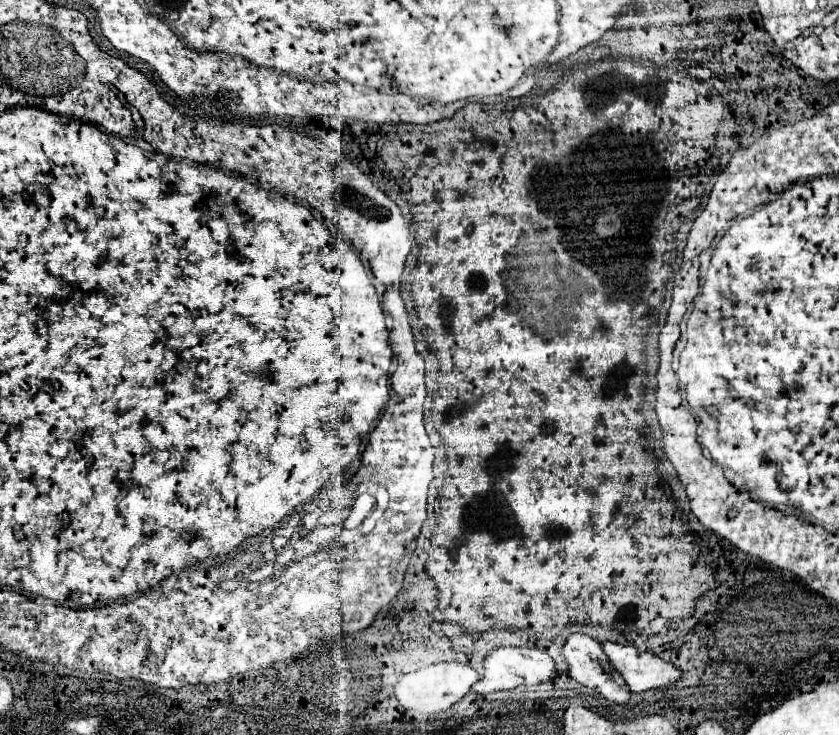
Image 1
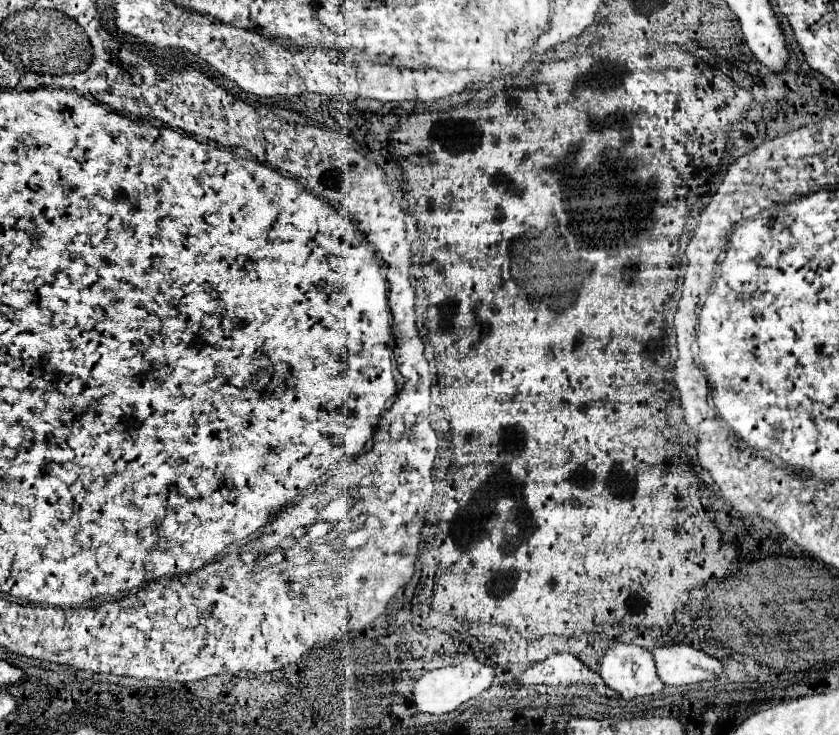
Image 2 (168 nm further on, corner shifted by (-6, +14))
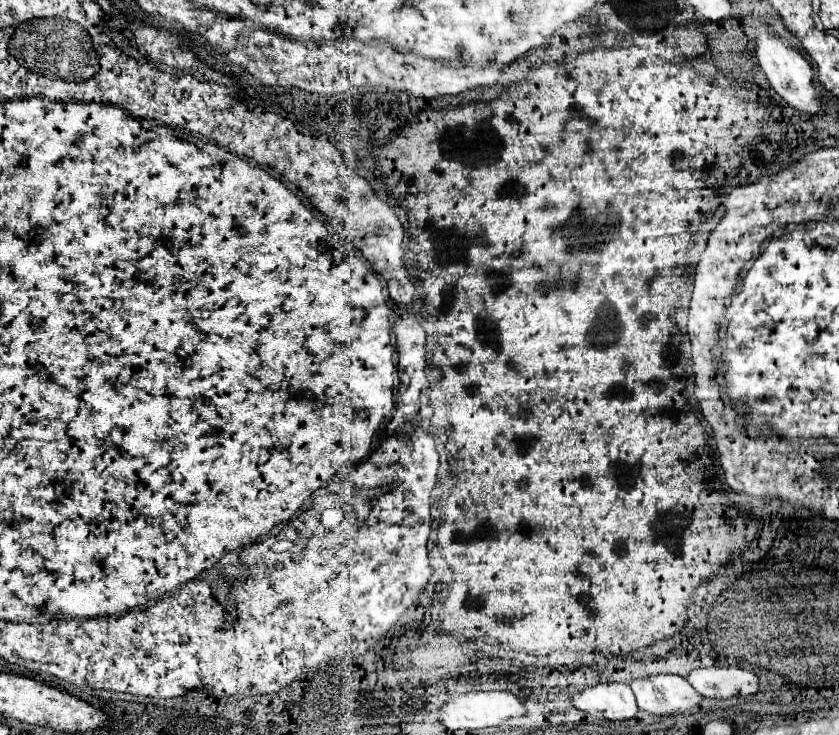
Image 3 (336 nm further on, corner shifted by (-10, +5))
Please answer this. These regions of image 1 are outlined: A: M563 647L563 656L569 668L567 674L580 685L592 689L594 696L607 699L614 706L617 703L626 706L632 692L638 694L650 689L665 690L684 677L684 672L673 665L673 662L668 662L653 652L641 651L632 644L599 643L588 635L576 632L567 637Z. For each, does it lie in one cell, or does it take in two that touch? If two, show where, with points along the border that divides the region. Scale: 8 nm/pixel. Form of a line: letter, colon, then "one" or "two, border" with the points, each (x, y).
A: two, border (601, 643), (609, 661), (623, 676), (631, 692)

